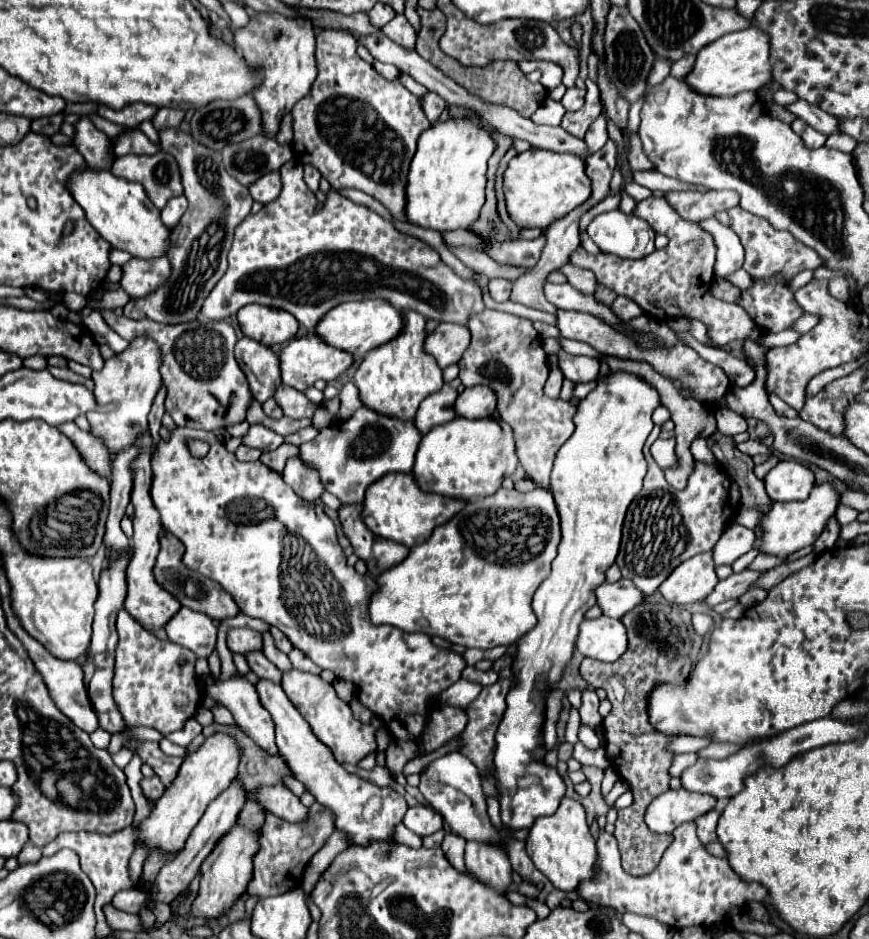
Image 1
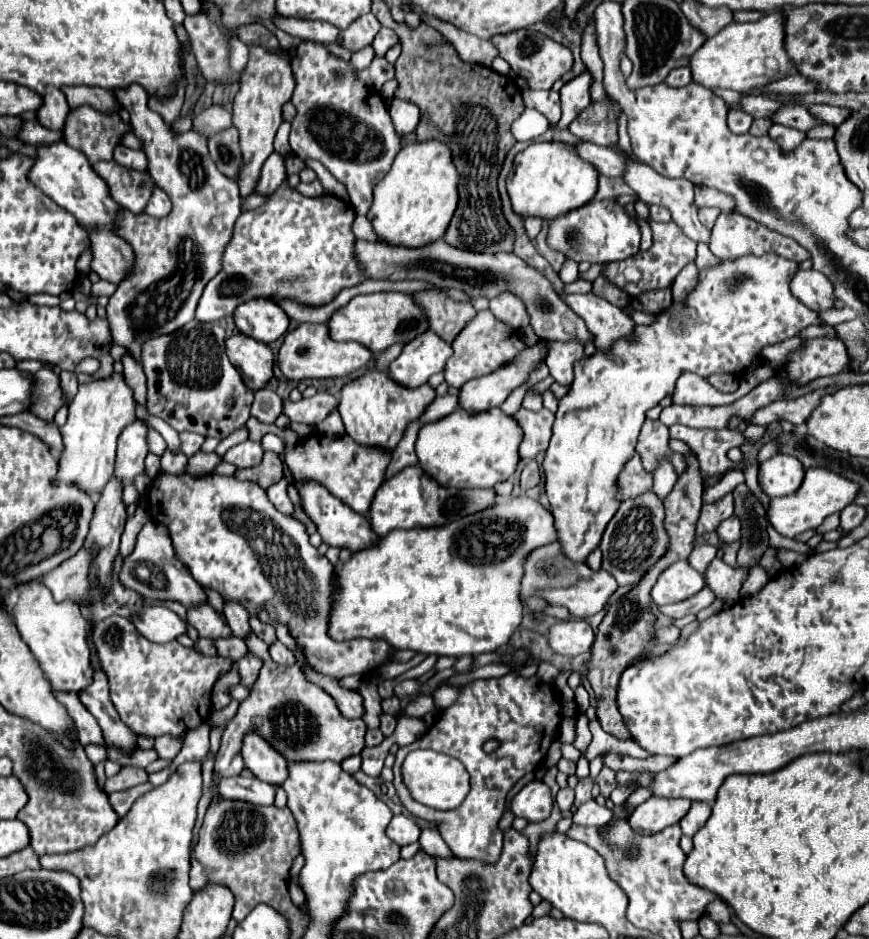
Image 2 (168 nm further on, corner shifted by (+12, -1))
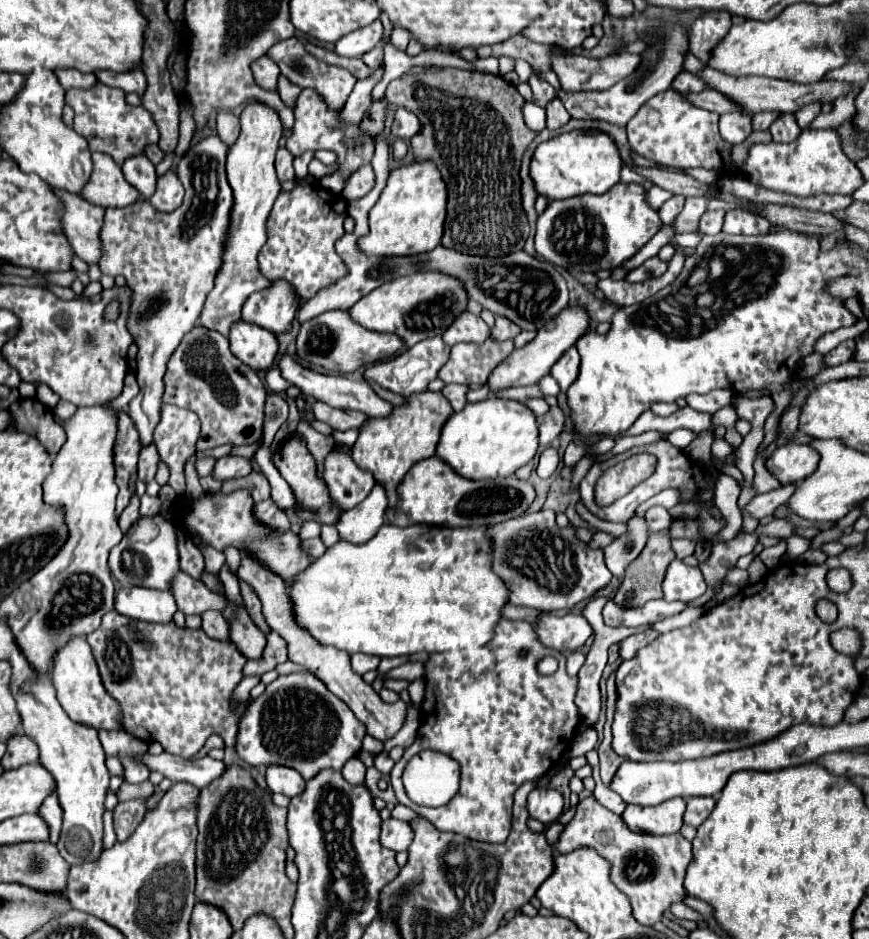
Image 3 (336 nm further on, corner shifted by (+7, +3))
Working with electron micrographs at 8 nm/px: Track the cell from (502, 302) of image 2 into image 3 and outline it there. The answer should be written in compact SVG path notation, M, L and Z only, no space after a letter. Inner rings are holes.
M497 316L495 320L497 320L497 322L495 322L493 330L491 330L491 338L497 340L497 342L513 340L513 338L521 332L521 328L519 328L517 324L513 324L511 320L507 320L507 318L503 318L503 316Z

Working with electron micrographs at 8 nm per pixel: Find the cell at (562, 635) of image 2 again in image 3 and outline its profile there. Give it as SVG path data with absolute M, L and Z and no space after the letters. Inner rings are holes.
M541 612L533 624L533 630L543 646L559 652L581 648L585 640L593 634L589 622L577 614L555 616Z

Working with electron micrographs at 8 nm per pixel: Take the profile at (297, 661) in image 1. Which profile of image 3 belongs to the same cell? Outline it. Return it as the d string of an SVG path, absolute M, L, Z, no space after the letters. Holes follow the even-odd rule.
M269 632L261 658L249 660L245 664L245 676L265 674L265 672L273 670L277 664L283 664L283 662L287 662L287 646L285 646L281 636L277 636L275 632Z

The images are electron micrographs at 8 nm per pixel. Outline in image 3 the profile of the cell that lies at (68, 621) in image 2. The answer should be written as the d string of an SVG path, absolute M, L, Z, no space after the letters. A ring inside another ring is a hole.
M71 638L53 658L53 686L57 698L73 722L81 722L89 728L99 730L123 730L121 726L121 706L109 698L107 690L101 686L101 676L97 674L95 658L89 650L85 638Z

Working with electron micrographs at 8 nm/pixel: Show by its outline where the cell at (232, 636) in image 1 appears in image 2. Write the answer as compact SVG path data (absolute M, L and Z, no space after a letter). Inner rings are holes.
M210 604L190 608L188 610L188 624L194 626L202 638L216 640L216 638L230 638L232 636L232 630L230 630L224 614L214 612L210 608Z

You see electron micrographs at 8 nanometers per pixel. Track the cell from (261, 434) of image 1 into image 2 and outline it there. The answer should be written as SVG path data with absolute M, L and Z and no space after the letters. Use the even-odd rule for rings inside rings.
M246 440L238 446L232 446L226 454L224 454L224 460L226 462L232 462L236 464L238 468L250 468L250 466L256 466L262 462L262 444L256 442L256 440Z

